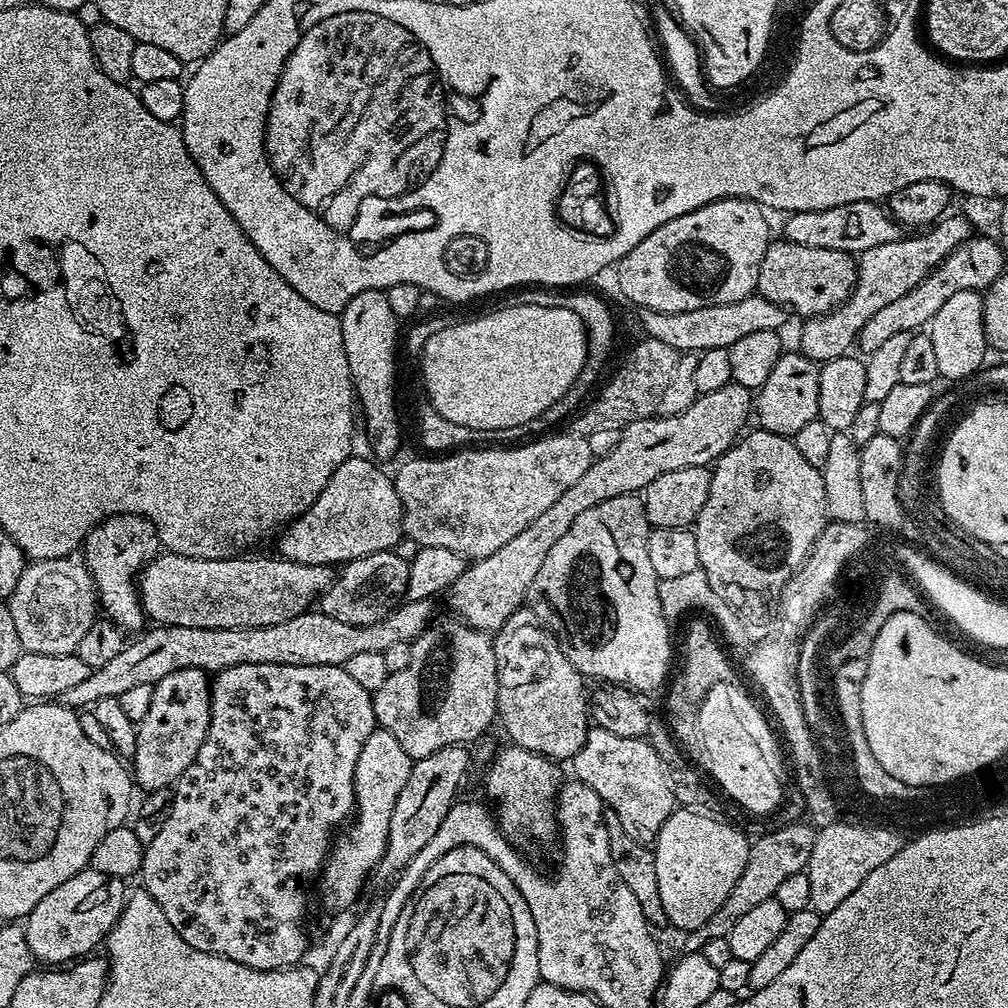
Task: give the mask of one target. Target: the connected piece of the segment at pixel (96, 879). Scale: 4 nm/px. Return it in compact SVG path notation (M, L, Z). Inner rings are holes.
M90 866L83 872L66 878L62 886L50 890L23 921L26 942L37 961L45 960L48 966L64 966L75 962L105 943L109 932L118 922L126 903L125 881L118 876L107 876Z

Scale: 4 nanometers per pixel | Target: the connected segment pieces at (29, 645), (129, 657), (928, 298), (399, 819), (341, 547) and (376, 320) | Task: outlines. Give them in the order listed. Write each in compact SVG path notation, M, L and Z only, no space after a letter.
M76 558L29 563L6 603L14 617L14 627L18 629L21 649L34 654L75 652L86 630L90 630L98 618L96 584L88 569Z
M408 600L397 604L393 612L386 614L378 622L362 626L338 622L338 618L330 618L330 614L319 610L303 612L298 614L298 618L286 618L286 622L278 622L274 626L152 626L152 629L149 627L143 634L129 639L122 654L106 662L106 666L93 668L81 684L75 684L72 689L66 690L66 694L58 697L58 700L67 708L88 710L102 698L120 698L122 694L126 694L126 690L135 690L137 686L154 686L168 674L187 668L215 674L230 666L343 666L358 654L384 653L389 646L398 642L411 644L413 640L417 640L433 619L432 606L432 600Z
M979 234L970 236L966 242L959 244L926 279L918 286L914 286L910 294L902 294L902 298L890 302L890 306L882 306L882 310L878 310L878 314L874 314L874 318L870 318L866 326L862 326L858 337L858 348L861 348L859 351L864 354L873 352L894 334L912 332L931 325L934 314L938 314L942 302L946 302L946 298L951 298L961 290L983 293L1006 270L1003 251L1005 252L1005 249L999 239L992 237L991 240L990 237Z
M464 746L443 748L426 758L415 761L410 770L410 778L406 778L406 786L402 786L402 794L394 802L394 814L390 814L390 834L386 842L386 850L376 863L374 876L385 882L391 882L399 876L404 867L410 863L418 850L434 838L438 826L457 803L460 783L472 764L469 749Z
M353 454L346 462L342 462L342 466L338 466L334 474L330 474L330 482L326 482L322 494L318 494L318 498L305 510L304 515L293 520L279 533L279 555L283 559L306 566L343 566L370 554L395 549L396 543L404 536L404 511L398 498L396 481L389 473L387 476L380 469L383 467L375 459L365 456Z
M371 288L362 290L346 302L344 311L339 313L342 326L342 342L346 346L348 373L352 379L358 408L364 411L364 428L368 431L368 440L372 443L371 455L377 461L385 462L400 448L400 420L396 417L396 339L401 339L402 324L397 320L394 310L390 310L387 291Z

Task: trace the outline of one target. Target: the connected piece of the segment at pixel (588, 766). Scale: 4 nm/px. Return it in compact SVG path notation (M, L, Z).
M599 726L589 727L586 742L582 750L572 757L570 767L576 771L573 772L575 779L590 786L594 794L604 800L611 815L622 822L622 830L626 830L634 842L655 845L662 826L677 811L666 766L647 739L639 736L622 738Z

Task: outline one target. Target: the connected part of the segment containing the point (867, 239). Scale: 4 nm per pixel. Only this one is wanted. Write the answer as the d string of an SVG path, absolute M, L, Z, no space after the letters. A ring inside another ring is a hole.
M875 200L846 202L842 206L830 206L830 210L806 210L793 212L784 224L783 239L798 246L814 246L814 250L838 250L859 254L873 246L886 246L886 242L898 239L898 225L887 207Z

